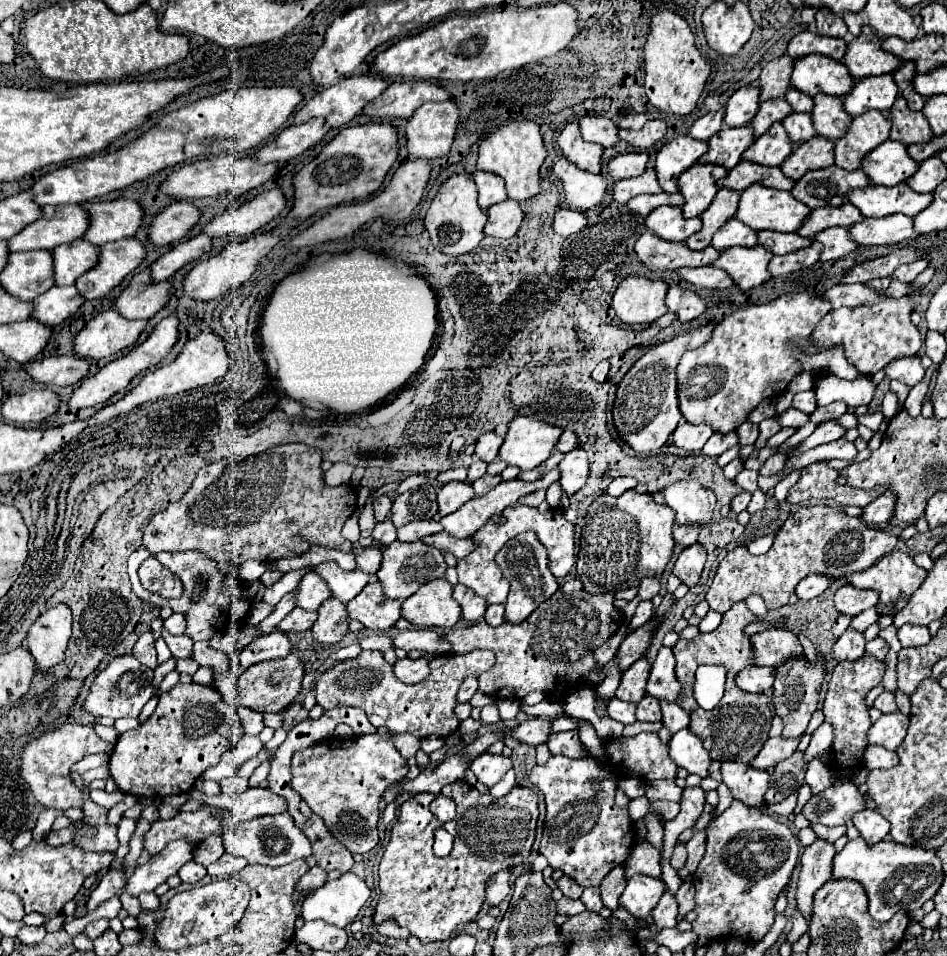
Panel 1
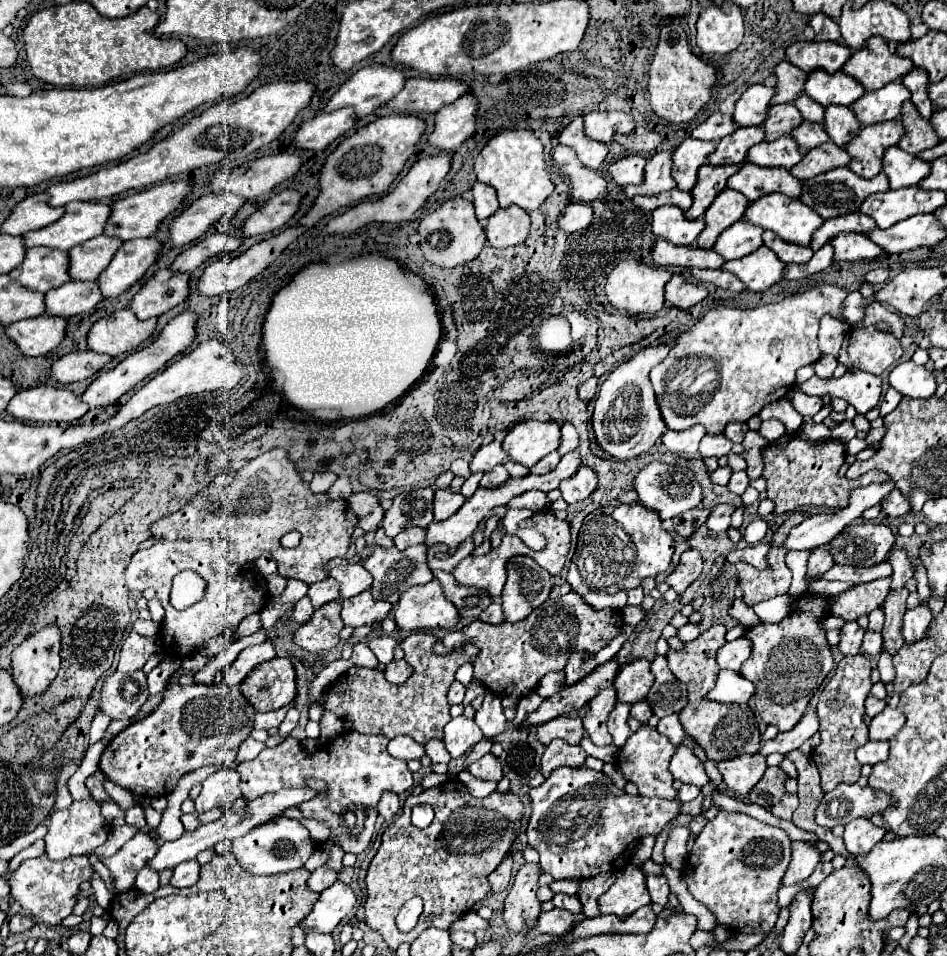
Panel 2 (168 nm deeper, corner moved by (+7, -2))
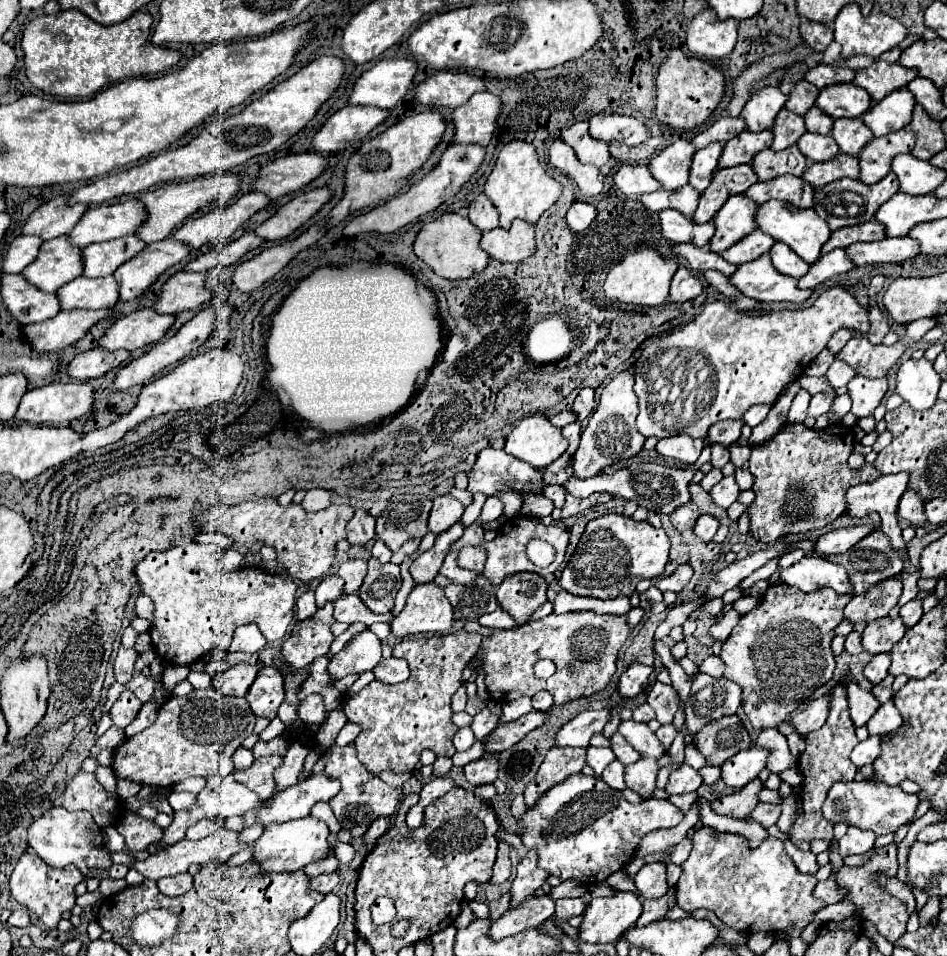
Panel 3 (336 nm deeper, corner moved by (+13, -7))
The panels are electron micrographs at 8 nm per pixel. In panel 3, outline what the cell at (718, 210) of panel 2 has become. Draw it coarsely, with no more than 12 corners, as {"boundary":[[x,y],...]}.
{"boundary":[[732,195],[716,213],[710,249],[722,253],[756,229],[758,203]]}

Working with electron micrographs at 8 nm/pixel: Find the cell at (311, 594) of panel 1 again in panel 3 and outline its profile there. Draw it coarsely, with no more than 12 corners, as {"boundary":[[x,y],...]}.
{"boundary":[[328,575],[316,587],[316,605],[336,601],[344,581]]}

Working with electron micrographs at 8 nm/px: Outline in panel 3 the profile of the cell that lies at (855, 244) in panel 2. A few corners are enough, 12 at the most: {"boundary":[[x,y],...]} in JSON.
{"boundary":[[882,239],[846,249],[856,265],[900,263],[920,255],[916,239]]}

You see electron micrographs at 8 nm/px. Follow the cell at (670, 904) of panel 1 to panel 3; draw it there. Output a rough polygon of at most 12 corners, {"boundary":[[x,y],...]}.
{"boundary":[[646,863],[636,875],[640,899],[668,891],[666,863]]}

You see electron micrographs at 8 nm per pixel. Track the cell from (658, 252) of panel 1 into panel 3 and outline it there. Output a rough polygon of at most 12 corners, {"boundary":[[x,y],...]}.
{"boundary":[[692,243],[676,245],[674,255],[694,271],[716,269],[730,277],[738,269],[722,255]]}

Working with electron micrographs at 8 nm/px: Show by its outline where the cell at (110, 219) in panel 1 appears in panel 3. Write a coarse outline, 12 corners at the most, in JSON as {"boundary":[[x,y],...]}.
{"boundary":[[229,172],[166,183],[140,197],[148,219],[136,233],[146,243],[215,202],[238,193]]}

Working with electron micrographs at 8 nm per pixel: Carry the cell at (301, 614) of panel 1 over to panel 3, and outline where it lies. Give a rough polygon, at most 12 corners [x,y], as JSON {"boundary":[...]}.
{"boundary":[[312,589],[304,591],[296,601],[296,615],[300,621],[316,613]]}

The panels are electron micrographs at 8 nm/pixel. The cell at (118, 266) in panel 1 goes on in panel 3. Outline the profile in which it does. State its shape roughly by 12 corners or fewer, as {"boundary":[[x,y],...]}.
{"boundary":[[172,237],[150,243],[114,271],[120,301],[142,295],[190,255]]}

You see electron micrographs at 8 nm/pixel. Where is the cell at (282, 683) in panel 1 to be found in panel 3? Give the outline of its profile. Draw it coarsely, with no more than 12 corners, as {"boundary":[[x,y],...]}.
{"boundary":[[262,667],[246,695],[256,717],[284,701],[280,671]]}

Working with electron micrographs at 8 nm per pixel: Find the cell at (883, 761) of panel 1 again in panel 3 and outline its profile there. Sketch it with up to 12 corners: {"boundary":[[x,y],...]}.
{"boundary":[[880,737],[860,741],[852,763],[864,767],[880,757]]}

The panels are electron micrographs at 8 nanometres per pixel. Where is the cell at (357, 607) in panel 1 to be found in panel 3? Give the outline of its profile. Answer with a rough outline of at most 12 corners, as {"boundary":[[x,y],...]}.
{"boundary":[[358,595],[334,601],[334,619],[390,623],[390,613],[372,613]]}

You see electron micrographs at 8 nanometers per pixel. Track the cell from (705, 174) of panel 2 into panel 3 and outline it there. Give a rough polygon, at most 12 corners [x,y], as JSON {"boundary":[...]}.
{"boundary":[[752,165],[714,173],[694,221],[708,223],[732,195],[758,181]]}

